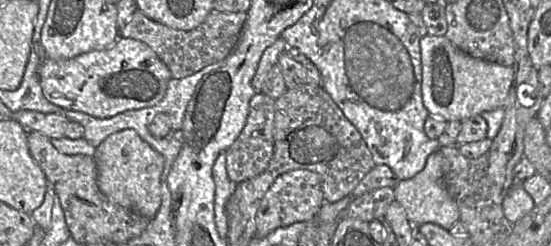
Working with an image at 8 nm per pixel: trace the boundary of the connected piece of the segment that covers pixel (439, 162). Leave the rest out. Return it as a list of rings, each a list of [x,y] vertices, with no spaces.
[[[440,150],[429,155],[424,169],[418,174],[411,179],[400,180],[394,187],[394,191],[395,200],[404,208],[414,226],[434,223],[449,230],[460,220],[457,202],[444,184],[444,157]]]

